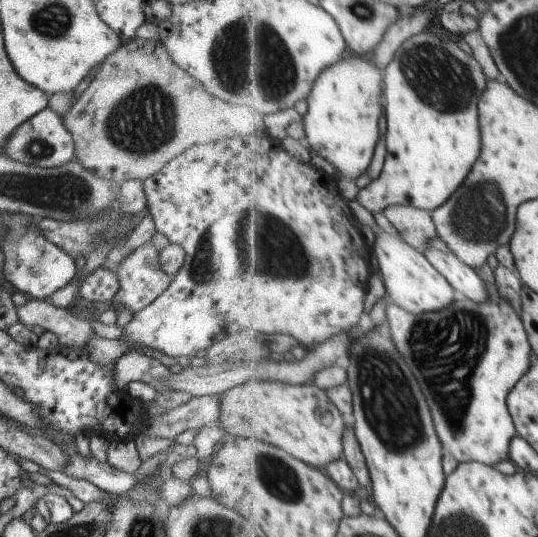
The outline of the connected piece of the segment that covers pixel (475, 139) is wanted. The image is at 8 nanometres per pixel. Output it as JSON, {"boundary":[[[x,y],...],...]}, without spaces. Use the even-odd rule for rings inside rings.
{"boundary":[[[419,33],[408,39],[396,51],[390,65],[384,69],[384,128],[386,129],[386,163],[378,179],[359,189],[356,201],[370,213],[388,205],[414,206],[423,210],[442,207],[462,188],[484,149],[480,129],[479,105],[487,88],[487,77],[476,57],[465,53],[448,37],[436,33]]]}

